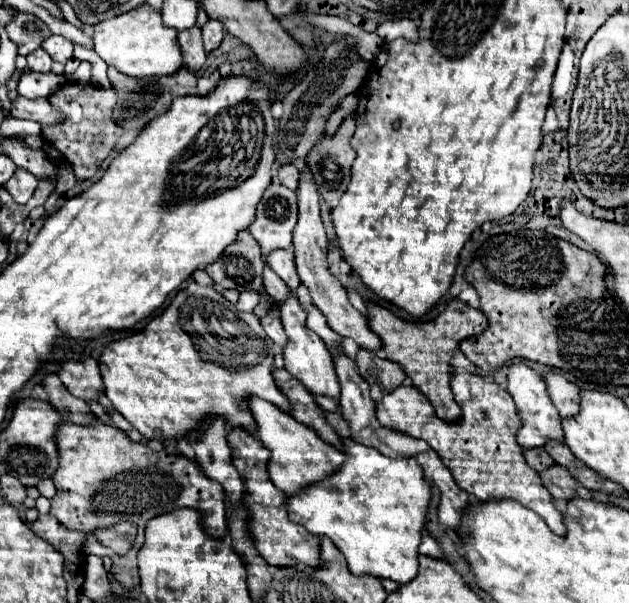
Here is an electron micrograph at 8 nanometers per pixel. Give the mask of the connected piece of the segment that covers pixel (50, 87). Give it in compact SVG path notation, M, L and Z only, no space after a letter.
M23 72L21 74L21 80L19 80L19 86L17 86L17 92L25 98L49 98L59 86L65 84L65 76L57 76L53 72Z

